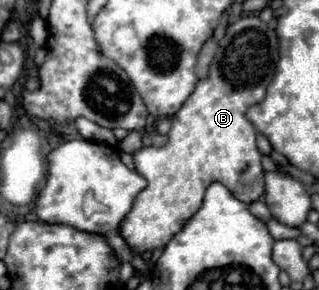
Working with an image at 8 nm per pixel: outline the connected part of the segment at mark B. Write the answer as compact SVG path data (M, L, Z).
M243 16L237 22L229 24L225 36L219 42L219 50L213 62L209 64L207 78L197 82L195 92L171 118L167 144L161 148L143 146L133 154L135 170L147 180L145 190L137 194L131 212L119 224L119 234L133 254L143 256L149 250L165 248L167 240L171 240L171 236L175 236L175 232L179 232L179 228L183 228L183 224L187 224L187 220L199 210L207 184L215 180L223 182L227 188L231 188L231 192L235 192L235 196L239 196L239 200L247 204L263 196L263 166L261 166L261 154L255 144L257 132L253 124L247 120L245 112L247 108L251 108L253 104L265 98L265 90L275 74L277 60L279 60L277 36L257 16Z

